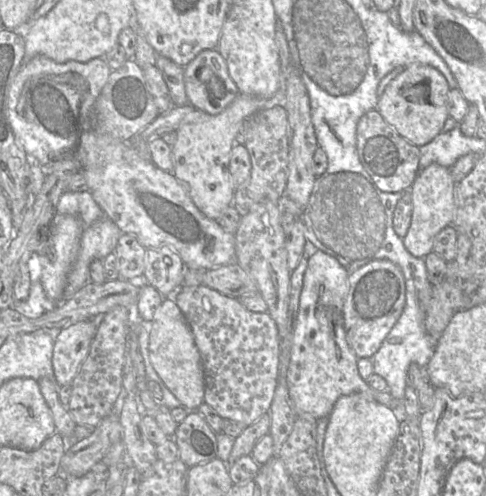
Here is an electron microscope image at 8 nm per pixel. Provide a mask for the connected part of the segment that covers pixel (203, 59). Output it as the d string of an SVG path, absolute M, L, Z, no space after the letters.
M217 49L201 51L184 67L188 103L206 113L221 113L238 96L227 64Z

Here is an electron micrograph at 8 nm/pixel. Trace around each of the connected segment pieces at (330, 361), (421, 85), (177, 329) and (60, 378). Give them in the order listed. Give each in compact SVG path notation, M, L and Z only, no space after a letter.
M321 250L310 257L287 371L289 397L296 417L298 414L309 414L315 419L329 417L339 397L352 393L363 393L380 404L396 408L396 400L389 391L374 390L358 372L358 357L347 343L344 329L343 307L348 291L349 275L337 259Z
M413 63L388 84L378 99L376 109L402 137L421 147L442 132L449 117L449 90L448 82L438 69L427 64Z
M164 297L148 329L149 358L154 370L185 409L196 411L204 403L205 379L201 356L192 331L173 297Z
M98 319L76 322L62 328L55 339L52 364L58 386L72 383L88 356Z

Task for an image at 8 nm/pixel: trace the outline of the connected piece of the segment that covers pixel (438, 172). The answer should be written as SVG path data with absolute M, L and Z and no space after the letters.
M432 163L421 170L411 187L413 212L408 233L403 238L406 249L417 258L425 258L433 251L435 236L452 225L455 216L454 188L450 168Z

